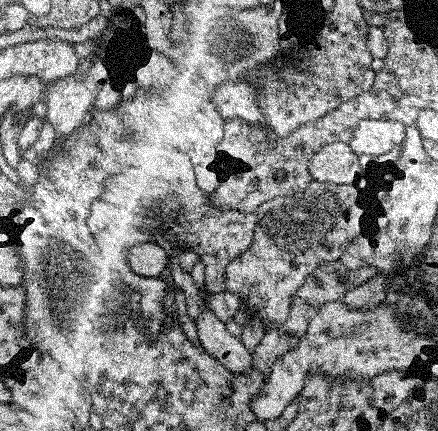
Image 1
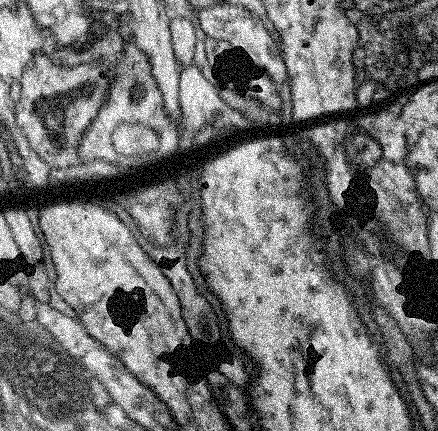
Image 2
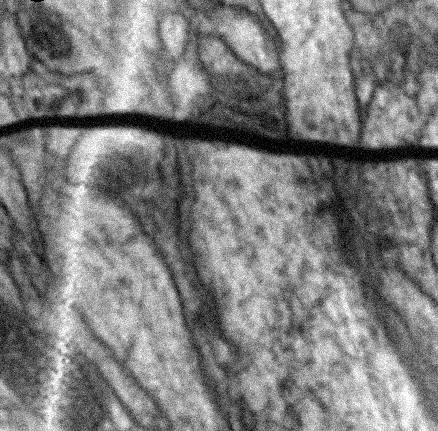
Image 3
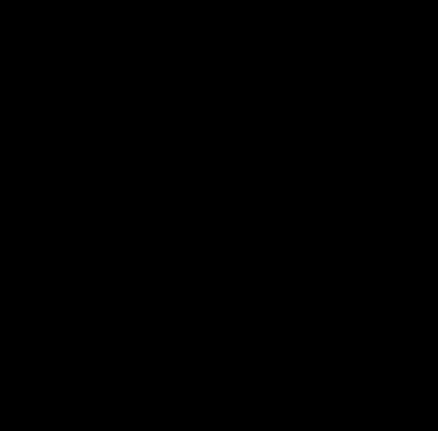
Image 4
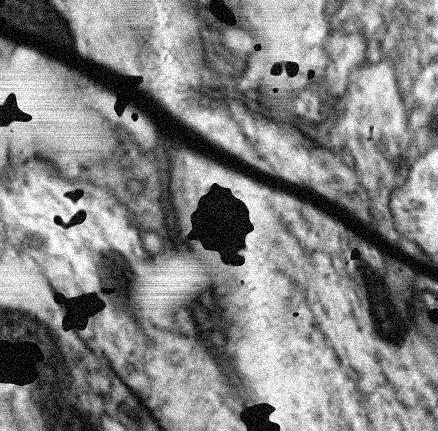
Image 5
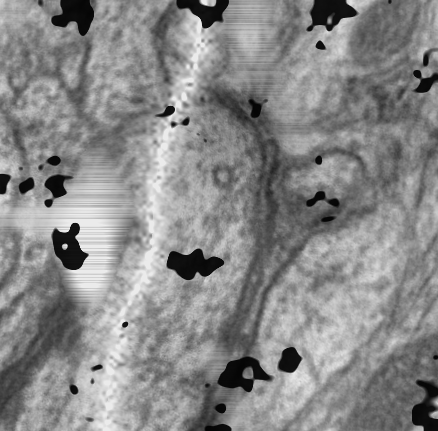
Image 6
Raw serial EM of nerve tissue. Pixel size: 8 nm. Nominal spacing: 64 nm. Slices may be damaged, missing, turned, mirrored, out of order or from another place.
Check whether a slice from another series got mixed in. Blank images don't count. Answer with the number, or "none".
1

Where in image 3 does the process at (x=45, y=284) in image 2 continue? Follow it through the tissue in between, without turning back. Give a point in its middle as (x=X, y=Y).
(x=34, y=269)

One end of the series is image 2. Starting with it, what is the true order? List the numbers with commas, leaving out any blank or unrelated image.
2, 3, 6, 5

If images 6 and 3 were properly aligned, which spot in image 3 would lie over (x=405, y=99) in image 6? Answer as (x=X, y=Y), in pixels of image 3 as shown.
(x=32, y=111)

